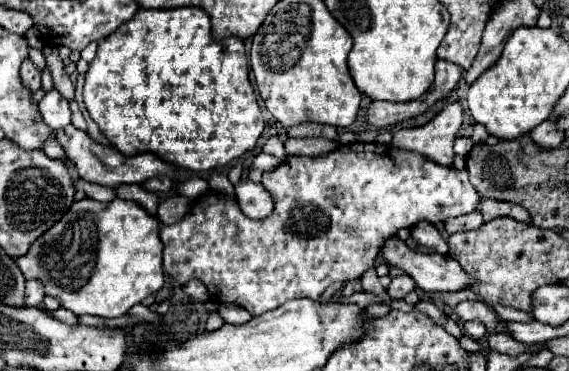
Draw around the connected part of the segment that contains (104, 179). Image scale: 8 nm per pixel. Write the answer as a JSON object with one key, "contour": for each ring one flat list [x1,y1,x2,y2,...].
{"contour":[[68,125,66,129,56,131,56,139,58,139,58,143,62,145,62,149,66,153,66,159,76,167,80,179,84,179,88,183,118,187,118,185,124,185,124,183,140,183,142,185,144,181,148,181,152,177,158,177,158,175,176,177,174,167,164,163,162,159,158,159,154,153,140,153,140,155,126,157,114,147,104,147,104,145,92,141,84,131,76,129,74,125]]}

